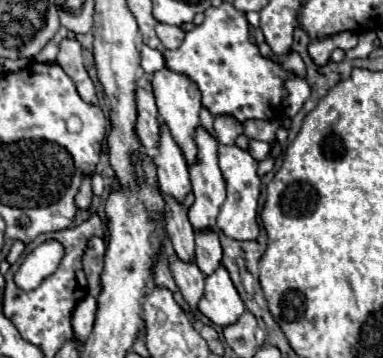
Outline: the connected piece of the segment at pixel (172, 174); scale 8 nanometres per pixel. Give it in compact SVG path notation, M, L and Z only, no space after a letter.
M162 124L160 130L162 130L162 138L158 146L160 156L154 158L154 164L158 168L158 186L164 196L172 196L178 204L184 204L186 194L192 190L188 164L182 156L182 150L172 140L168 128Z

